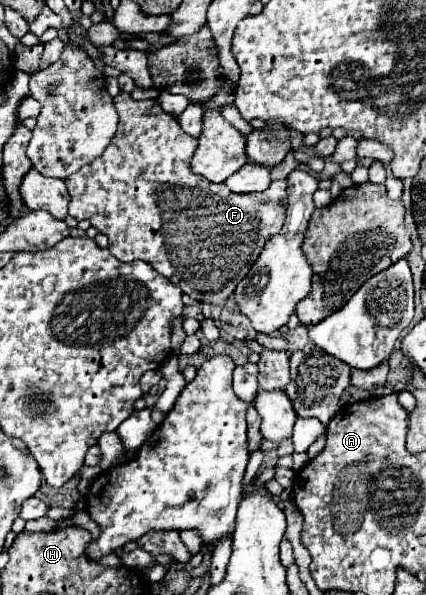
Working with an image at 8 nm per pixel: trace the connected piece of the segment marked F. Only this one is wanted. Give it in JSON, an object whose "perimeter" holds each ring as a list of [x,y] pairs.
{"perimeter":[[[118,93],[114,97],[114,105],[120,115],[118,133],[112,137],[102,157],[84,165],[66,179],[70,193],[70,215],[78,221],[88,219],[100,233],[104,233],[110,239],[108,249],[116,259],[124,263],[136,259],[148,261],[188,297],[212,305],[226,303],[238,281],[250,271],[262,253],[266,241],[284,225],[284,181],[272,181],[270,187],[260,193],[236,195],[224,183],[212,183],[190,173],[190,159],[196,151],[196,139],[184,133],[178,119],[162,111],[158,101],[136,101],[128,93]]]}

